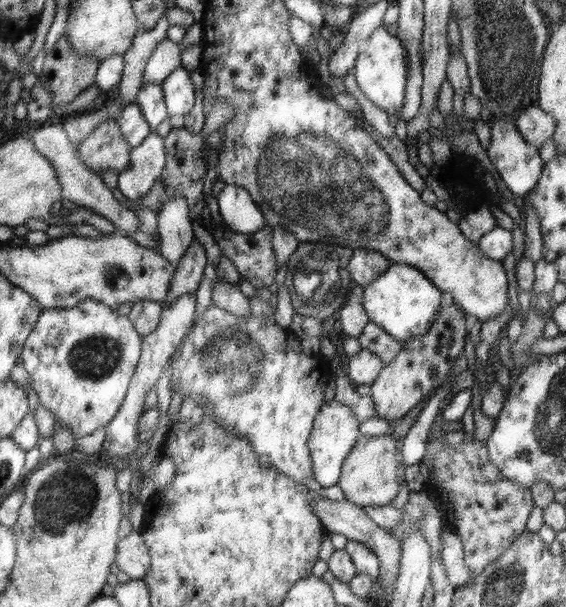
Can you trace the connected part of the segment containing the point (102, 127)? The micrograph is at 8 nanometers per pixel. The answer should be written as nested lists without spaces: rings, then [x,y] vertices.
[[[107,115],[105,122],[99,124],[76,149],[87,168],[99,175],[108,171],[121,172],[127,168],[131,154],[131,148],[121,135],[117,115]]]

